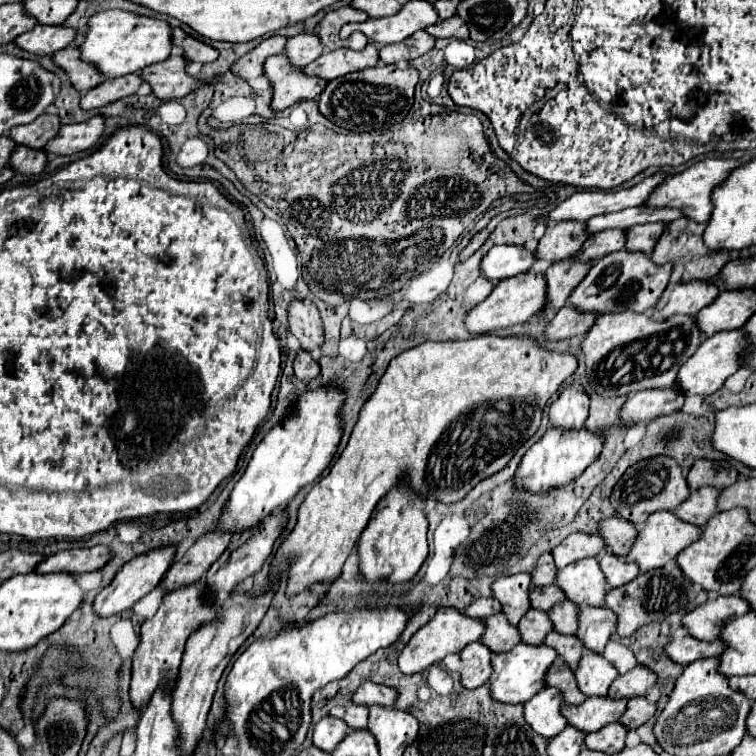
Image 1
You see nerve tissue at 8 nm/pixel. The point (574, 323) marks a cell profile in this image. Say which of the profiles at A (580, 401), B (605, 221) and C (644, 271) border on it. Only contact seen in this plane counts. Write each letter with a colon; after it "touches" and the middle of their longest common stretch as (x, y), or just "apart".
A: apart
B: apart
C: touches (579, 310)

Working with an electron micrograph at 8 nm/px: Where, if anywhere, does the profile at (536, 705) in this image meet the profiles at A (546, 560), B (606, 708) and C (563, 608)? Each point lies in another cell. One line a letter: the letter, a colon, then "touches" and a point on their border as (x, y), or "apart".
A: apart
B: touches (563, 714)
C: apart

